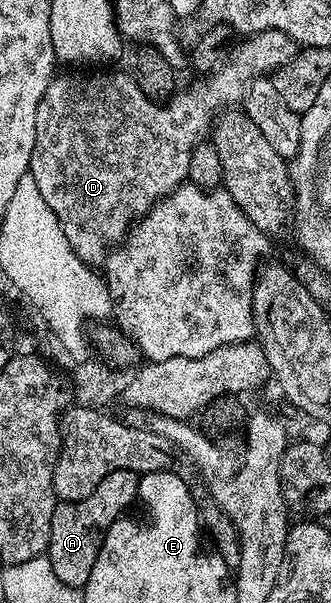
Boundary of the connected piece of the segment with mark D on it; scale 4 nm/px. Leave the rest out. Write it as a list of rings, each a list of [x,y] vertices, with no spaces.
[[[282,30],[254,32],[243,43],[244,45],[237,50],[236,57],[232,61],[229,59],[208,80],[213,79],[209,84],[192,84],[189,88],[181,87],[163,102],[146,98],[146,94],[142,94],[142,90],[136,85],[135,79],[129,73],[128,76],[124,72],[96,72],[93,76],[63,76],[63,74],[57,74],[52,77],[50,86],[46,86],[46,94],[42,94],[42,102],[38,102],[36,133],[34,134],[34,154],[30,158],[28,170],[32,174],[34,181],[37,182],[42,197],[44,197],[54,214],[57,215],[58,224],[62,228],[62,233],[66,236],[68,242],[70,242],[70,246],[78,258],[84,260],[85,263],[91,266],[103,265],[110,249],[113,246],[119,245],[127,237],[129,228],[133,227],[136,221],[149,212],[159,200],[164,196],[169,196],[174,189],[180,187],[181,184],[189,179],[188,171],[190,170],[191,152],[209,135],[214,123],[214,117],[221,107],[221,105],[219,106],[220,100],[239,101],[253,80],[267,77],[269,74],[275,72],[280,65],[290,62],[290,58],[294,58],[294,54],[298,50],[296,41],[289,38]]]

